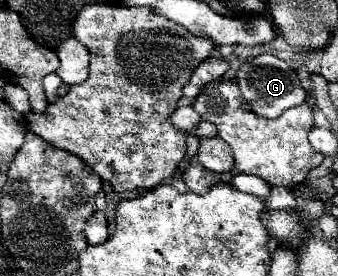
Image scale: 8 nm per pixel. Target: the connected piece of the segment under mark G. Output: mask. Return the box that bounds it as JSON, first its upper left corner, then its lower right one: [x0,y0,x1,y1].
[237,53,307,119]

